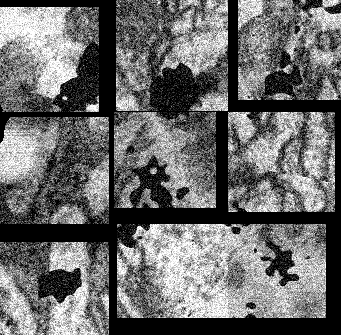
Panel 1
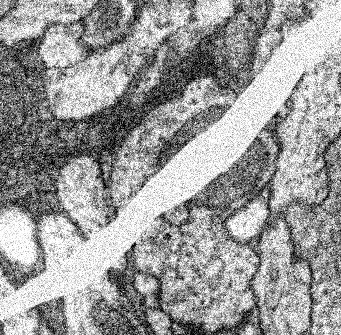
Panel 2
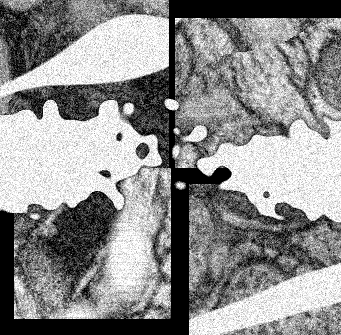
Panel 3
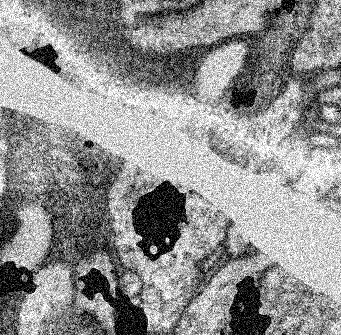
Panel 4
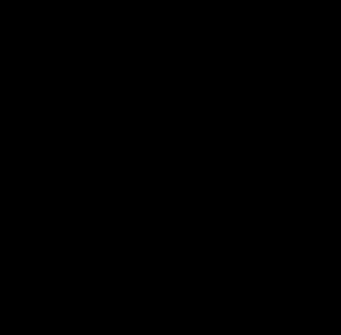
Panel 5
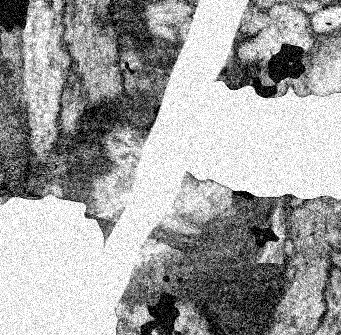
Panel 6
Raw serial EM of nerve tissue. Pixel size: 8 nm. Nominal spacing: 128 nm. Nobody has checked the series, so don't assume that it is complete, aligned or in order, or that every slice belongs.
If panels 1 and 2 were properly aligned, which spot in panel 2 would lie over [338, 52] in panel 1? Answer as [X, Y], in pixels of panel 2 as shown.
[340, 56]

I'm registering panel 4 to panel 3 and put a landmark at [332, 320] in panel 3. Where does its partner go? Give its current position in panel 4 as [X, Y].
[127, 232]

